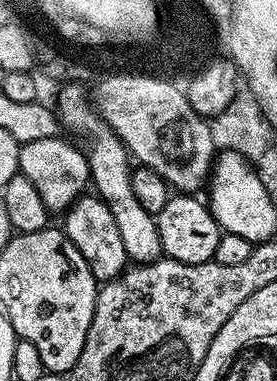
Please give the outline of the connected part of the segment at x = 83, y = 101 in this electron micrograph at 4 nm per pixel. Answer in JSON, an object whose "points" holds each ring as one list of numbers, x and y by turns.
{"points":[[65,83,56,96,54,111,65,129,73,128,80,136,85,136,92,145,87,145,88,175,95,195,105,200,114,214,114,222,118,222,118,234,122,238,122,246,126,246,126,254,132,264,148,264,152,260,161,259,164,247,158,234,156,216,147,212,138,202,132,185,133,165,130,163,128,147,114,134,114,130,96,113,90,103,89,93,84,93,83,83]]}

